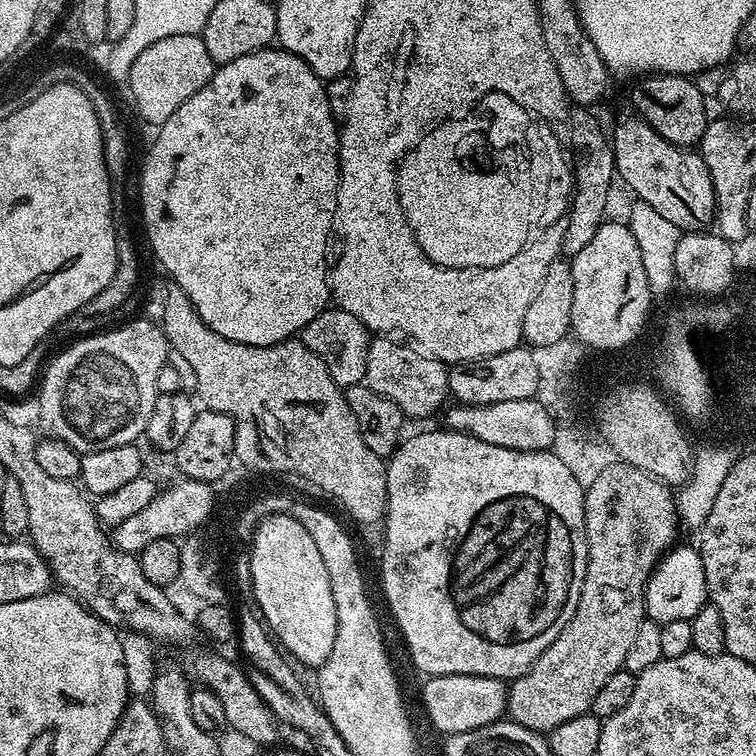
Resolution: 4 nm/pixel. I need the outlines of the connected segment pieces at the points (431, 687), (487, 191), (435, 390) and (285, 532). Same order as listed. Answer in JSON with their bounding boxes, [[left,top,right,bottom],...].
[[423,674,508,734],[396,92,530,268],[364,338,450,420],[250,516,336,670]]

